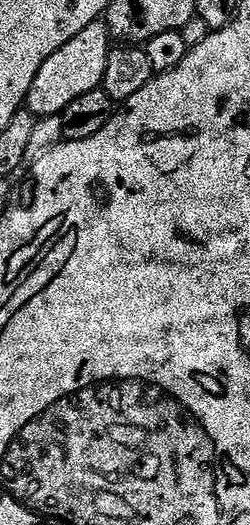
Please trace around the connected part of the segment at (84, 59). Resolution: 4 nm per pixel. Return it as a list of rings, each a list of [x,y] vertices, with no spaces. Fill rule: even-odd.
[[[104,19],[91,22],[87,30],[79,30],[79,34],[75,34],[67,46],[59,46],[59,50],[47,58],[39,74],[35,74],[35,82],[31,82],[31,90],[25,99],[28,111],[38,118],[57,118],[63,110],[67,110],[67,106],[71,106],[71,102],[75,102],[75,98],[98,91],[105,82],[110,51],[109,26]]]

